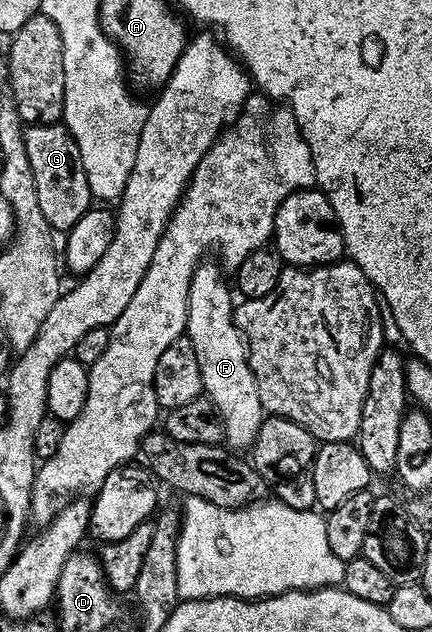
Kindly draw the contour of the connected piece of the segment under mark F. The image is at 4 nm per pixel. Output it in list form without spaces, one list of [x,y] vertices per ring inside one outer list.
[[[214,261],[199,263],[192,273],[192,285],[188,289],[185,338],[190,339],[192,349],[196,349],[202,389],[205,398],[210,399],[214,408],[218,410],[225,442],[234,449],[250,449],[256,441],[256,433],[260,433],[264,412],[260,401],[260,389],[256,389],[256,377],[250,368],[246,341],[234,324],[236,299],[232,294],[231,284],[230,287],[226,284],[222,274],[223,268]]]

